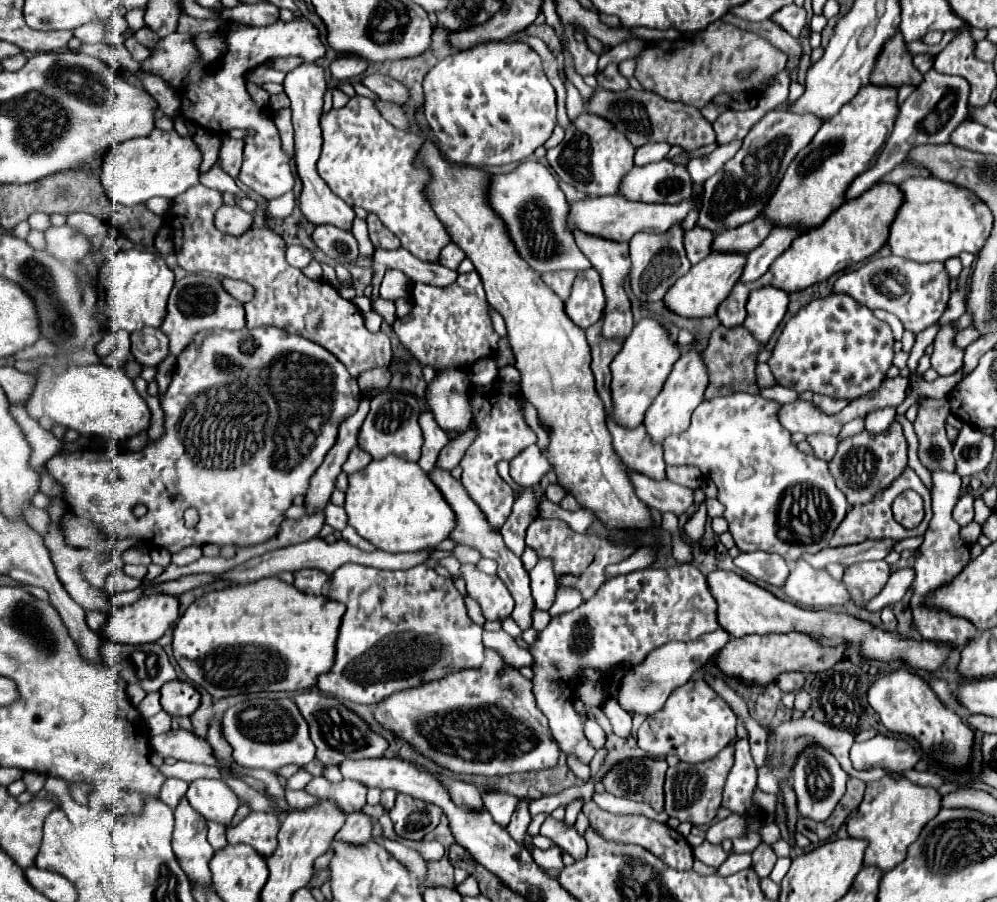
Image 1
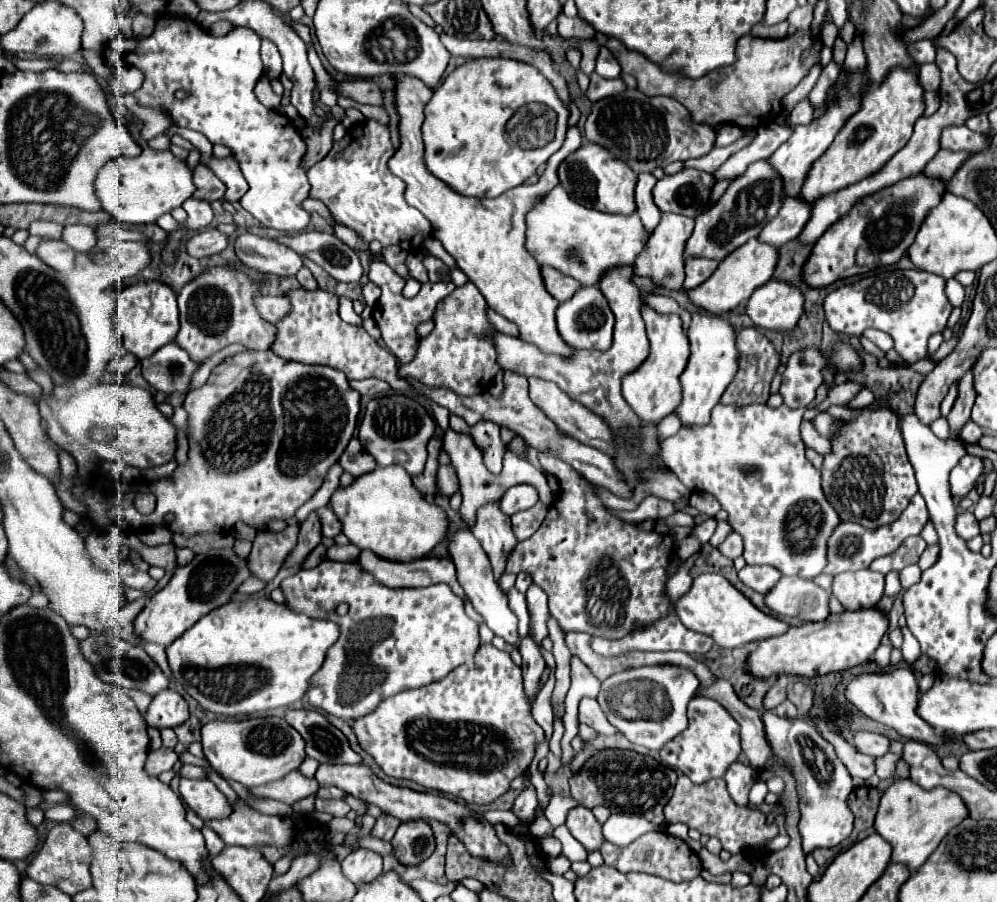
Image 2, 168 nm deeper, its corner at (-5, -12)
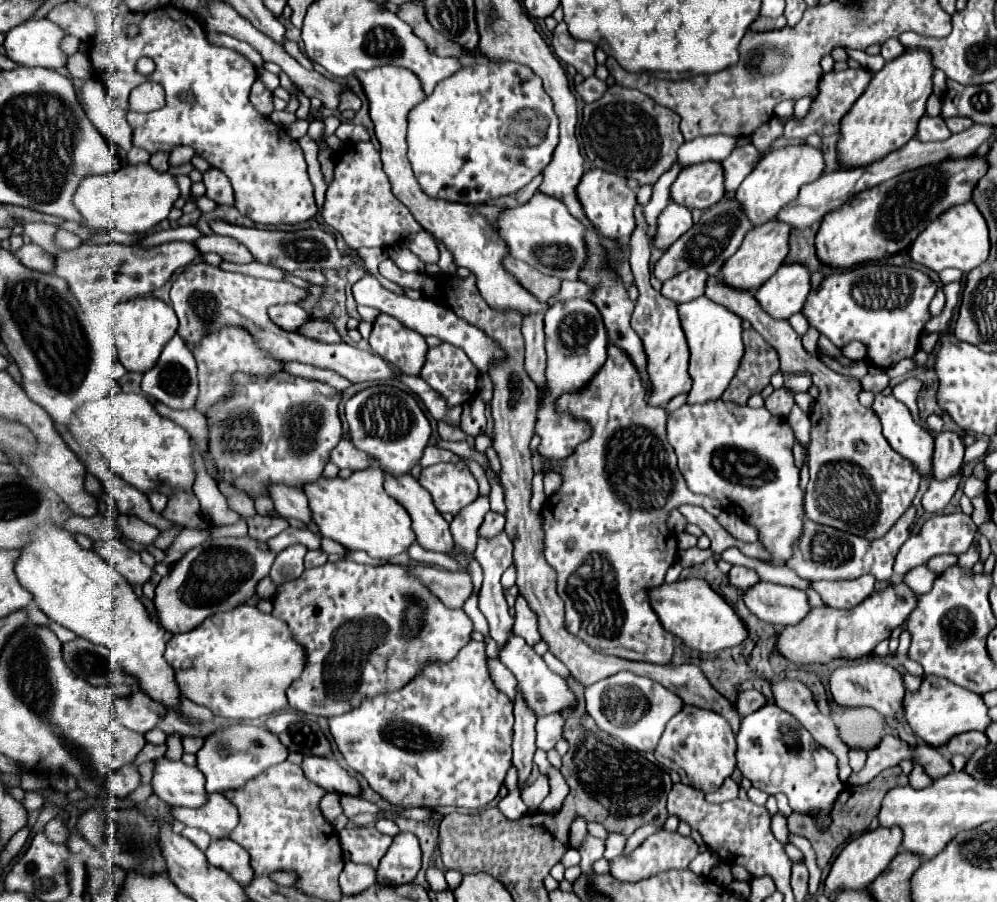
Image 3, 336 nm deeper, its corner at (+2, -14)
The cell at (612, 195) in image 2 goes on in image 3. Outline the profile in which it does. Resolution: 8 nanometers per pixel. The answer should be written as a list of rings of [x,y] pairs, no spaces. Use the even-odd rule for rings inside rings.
[[[587,168],[577,186],[577,198],[585,210],[585,216],[597,230],[601,230],[603,236],[611,240],[627,240],[631,236],[635,228],[635,218],[633,218],[635,192],[629,190],[627,178],[613,172],[605,172],[601,168]]]

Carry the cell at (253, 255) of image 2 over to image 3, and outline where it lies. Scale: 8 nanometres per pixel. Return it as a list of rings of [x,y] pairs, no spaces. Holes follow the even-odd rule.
[[[219,234],[203,236],[195,244],[197,244],[197,248],[201,248],[201,252],[215,252],[223,260],[229,260],[229,262],[235,262],[235,264],[255,262],[253,254],[241,242],[237,242],[237,240],[229,238],[229,236],[219,236]]]

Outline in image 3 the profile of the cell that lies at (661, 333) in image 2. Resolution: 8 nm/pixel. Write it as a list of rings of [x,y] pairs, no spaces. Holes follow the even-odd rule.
[[[637,204],[635,208],[635,220],[637,228],[633,230],[633,236],[629,238],[629,264],[635,276],[635,286],[639,288],[639,298],[635,302],[635,312],[631,316],[631,326],[637,332],[637,336],[643,342],[645,354],[647,354],[647,378],[651,382],[651,390],[647,392],[647,404],[649,406],[663,406],[673,396],[685,394],[691,388],[691,378],[687,372],[689,364],[689,348],[685,342],[685,334],[679,324],[679,316],[675,310],[675,302],[669,298],[663,298],[657,290],[653,290],[649,282],[649,256],[651,256],[651,236],[647,234],[647,220],[643,214],[643,206]]]

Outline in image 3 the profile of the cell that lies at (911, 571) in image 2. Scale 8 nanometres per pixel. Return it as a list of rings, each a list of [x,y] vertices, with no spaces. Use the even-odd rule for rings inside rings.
[[[917,566],[913,570],[909,570],[905,576],[903,576],[903,582],[917,594],[925,594],[929,592],[929,588],[933,586],[933,580],[935,580],[937,574],[933,574],[931,570],[927,570],[925,566]]]

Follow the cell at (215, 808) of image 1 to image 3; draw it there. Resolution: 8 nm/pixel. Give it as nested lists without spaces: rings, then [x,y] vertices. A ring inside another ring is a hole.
[[[161,758],[151,784],[155,794],[175,808],[201,808],[207,804],[205,776],[195,766],[185,766],[181,760],[171,762]]]

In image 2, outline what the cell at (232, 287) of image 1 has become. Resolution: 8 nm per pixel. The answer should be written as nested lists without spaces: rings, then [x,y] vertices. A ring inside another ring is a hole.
[[[262,296],[256,300],[256,308],[260,310],[262,318],[266,318],[272,324],[286,318],[286,314],[290,314],[292,310],[290,300],[286,296]]]

